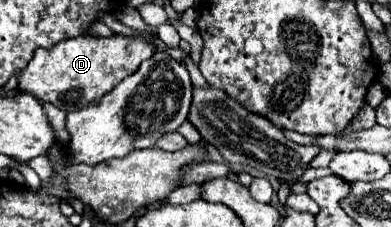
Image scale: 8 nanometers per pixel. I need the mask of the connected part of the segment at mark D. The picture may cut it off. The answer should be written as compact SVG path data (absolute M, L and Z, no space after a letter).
M138 32L138 36L124 36L124 34L112 34L108 38L102 36L76 36L76 38L66 38L62 42L58 42L52 48L40 48L34 52L32 60L28 62L28 66L20 72L20 84L18 88L22 92L28 92L40 100L52 102L56 108L70 112L70 110L80 110L82 106L102 98L108 90L112 90L118 82L122 82L126 76L134 74L138 70L138 66L148 60L150 56L154 56L154 52L158 50L156 44L152 40L158 40L156 32Z

